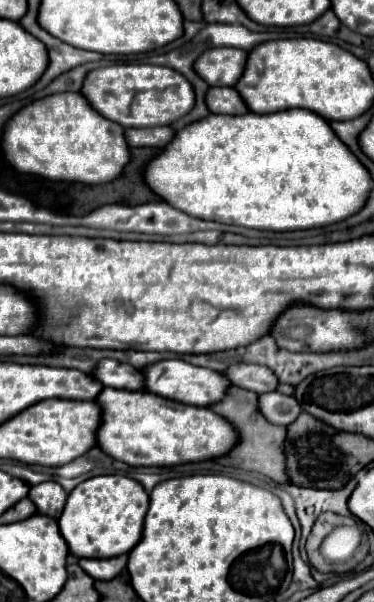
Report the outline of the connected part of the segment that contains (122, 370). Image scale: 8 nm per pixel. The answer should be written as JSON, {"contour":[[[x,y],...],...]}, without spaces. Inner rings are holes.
{"contour":[[[103,358],[93,368],[93,376],[109,388],[121,388],[121,390],[143,390],[143,378],[137,368],[131,364],[123,364],[117,360]]]}

